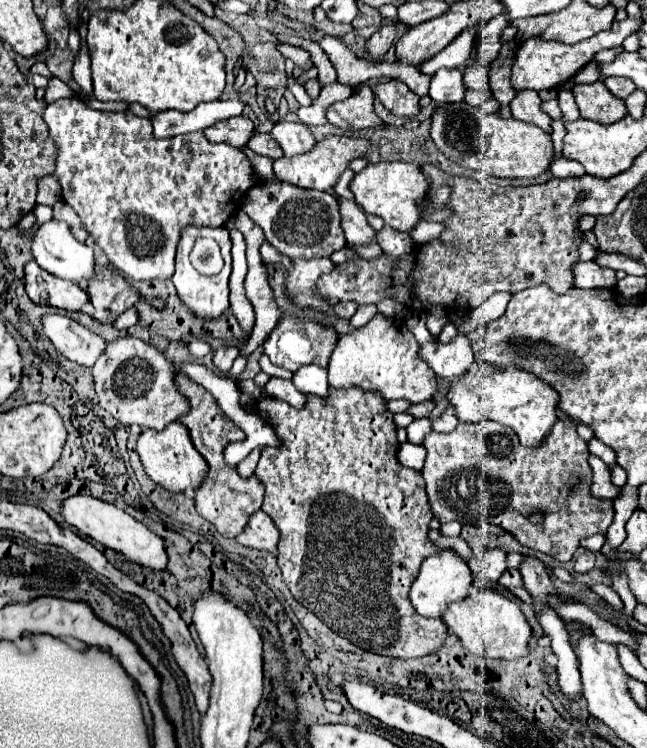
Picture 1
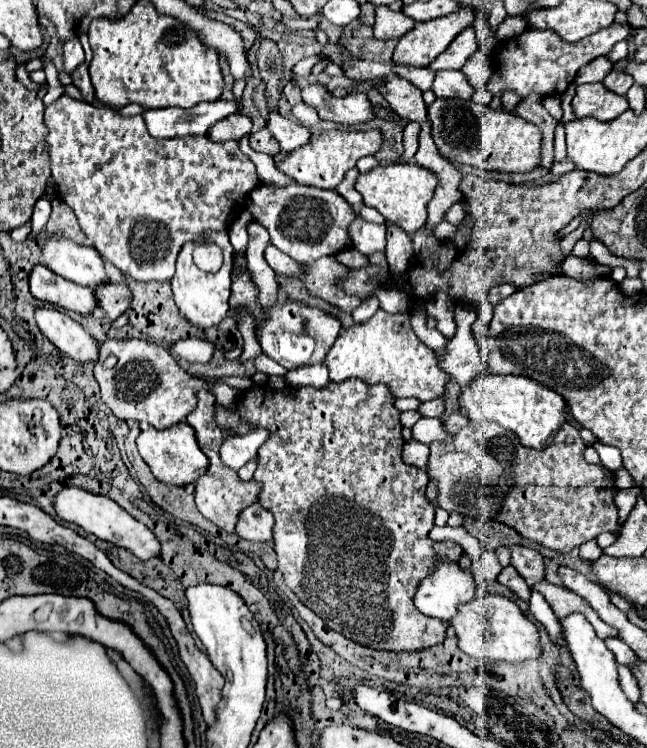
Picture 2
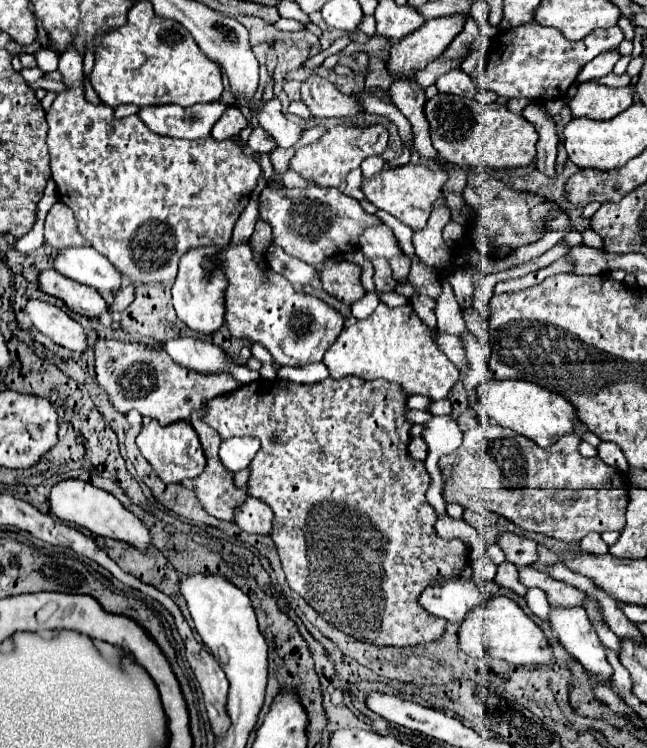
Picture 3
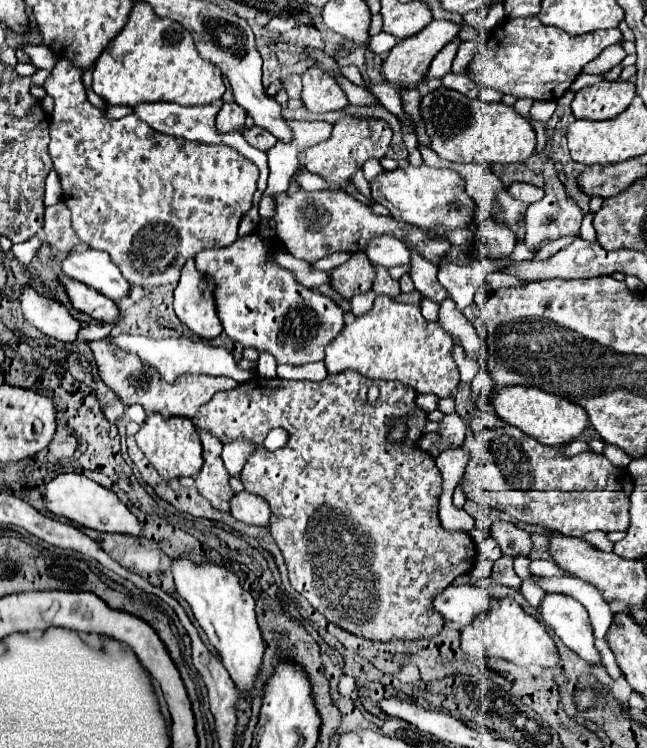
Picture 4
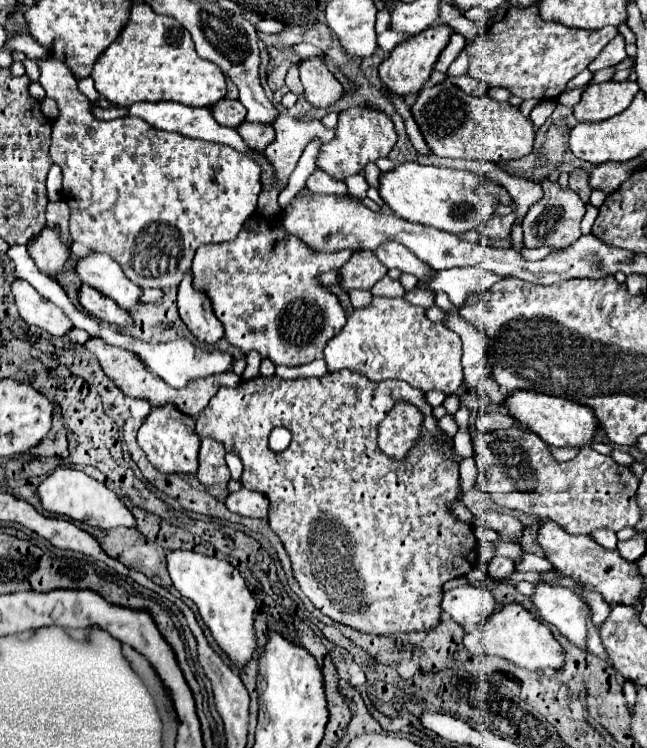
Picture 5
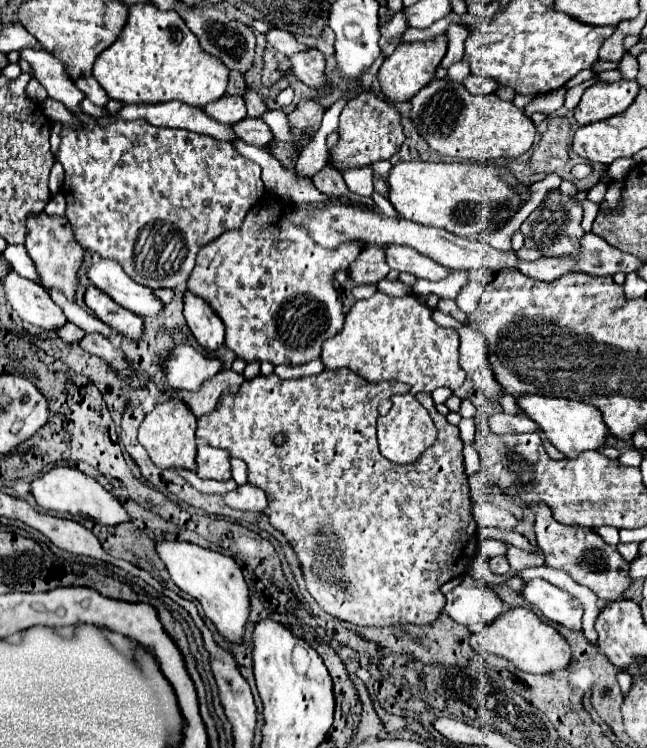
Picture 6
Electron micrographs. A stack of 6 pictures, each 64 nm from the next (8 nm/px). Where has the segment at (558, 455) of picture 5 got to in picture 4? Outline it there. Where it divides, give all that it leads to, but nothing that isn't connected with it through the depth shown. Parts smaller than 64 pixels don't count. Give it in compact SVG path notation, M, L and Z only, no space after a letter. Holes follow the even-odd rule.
M574 440L574 442L569 443L561 449L561 452L564 452L566 458L569 458L583 452L588 452L588 450L590 450L590 448L588 448L586 442L582 442L582 440Z

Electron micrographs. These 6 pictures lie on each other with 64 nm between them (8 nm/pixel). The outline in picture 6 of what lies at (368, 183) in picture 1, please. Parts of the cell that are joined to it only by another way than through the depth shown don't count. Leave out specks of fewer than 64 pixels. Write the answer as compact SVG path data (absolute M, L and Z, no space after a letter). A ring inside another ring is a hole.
M400 162L390 170L386 184L388 200L402 218L436 226L464 238L476 238L480 232L488 230L490 224L502 226L520 204L520 196L512 190L518 180L504 166L494 164Z

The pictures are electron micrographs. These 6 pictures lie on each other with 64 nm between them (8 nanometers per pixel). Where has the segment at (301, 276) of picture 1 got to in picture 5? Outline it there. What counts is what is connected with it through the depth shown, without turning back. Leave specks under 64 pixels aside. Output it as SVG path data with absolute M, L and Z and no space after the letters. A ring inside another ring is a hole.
M354 252L352 258L338 270L340 286L344 292L354 288L370 290L382 276L386 276L386 268L372 256L372 252Z

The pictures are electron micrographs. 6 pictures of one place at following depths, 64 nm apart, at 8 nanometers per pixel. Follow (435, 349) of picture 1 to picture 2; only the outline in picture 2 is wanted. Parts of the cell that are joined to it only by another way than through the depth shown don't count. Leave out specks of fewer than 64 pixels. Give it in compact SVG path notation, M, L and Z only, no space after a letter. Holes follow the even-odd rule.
M456 304L456 334L444 346L444 350L434 350L438 368L454 378L460 386L470 384L480 372L486 370L486 362L480 354L480 348L472 336L472 322L476 320L476 310L466 304Z

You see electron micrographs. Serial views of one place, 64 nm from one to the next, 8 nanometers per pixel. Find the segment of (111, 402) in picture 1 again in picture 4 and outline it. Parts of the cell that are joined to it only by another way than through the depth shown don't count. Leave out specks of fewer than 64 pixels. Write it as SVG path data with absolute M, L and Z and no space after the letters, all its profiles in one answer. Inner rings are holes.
M108 340L90 342L90 348L92 348L96 364L98 364L100 380L120 398L122 404L126 404L126 406L140 404L146 414L158 412L164 418L184 416L184 418L192 420L196 416L198 408L204 406L216 392L232 390L232 388L238 386L236 380L226 378L226 376L194 376L194 374L178 376L176 382L170 384L152 366L142 362L140 356L136 356L128 350L122 350L116 344L110 344Z

